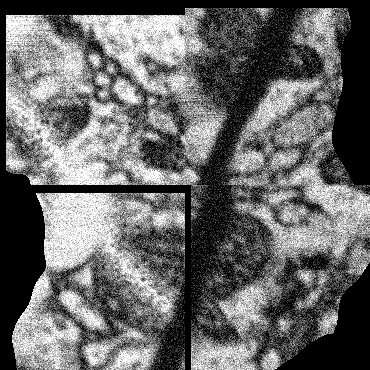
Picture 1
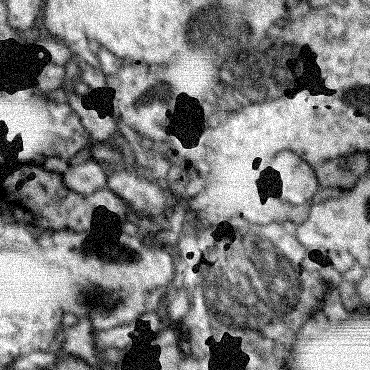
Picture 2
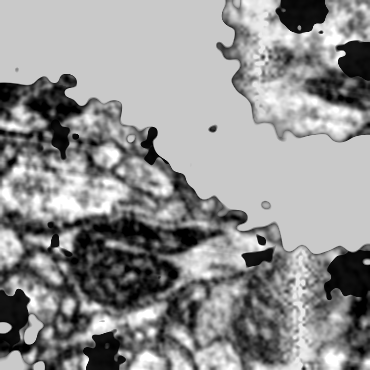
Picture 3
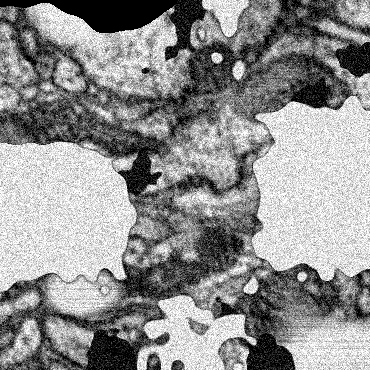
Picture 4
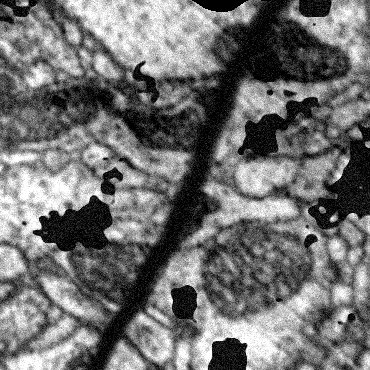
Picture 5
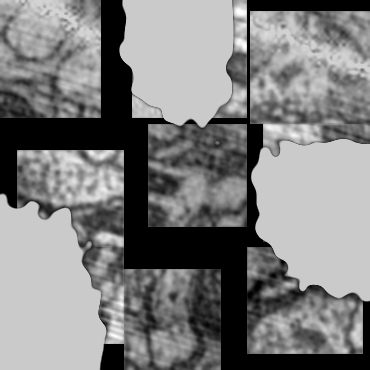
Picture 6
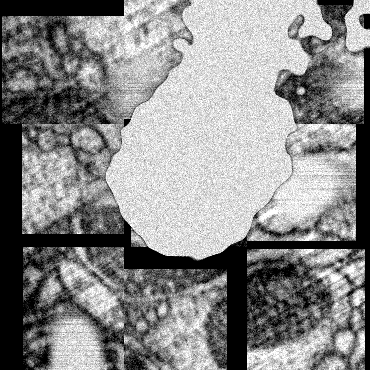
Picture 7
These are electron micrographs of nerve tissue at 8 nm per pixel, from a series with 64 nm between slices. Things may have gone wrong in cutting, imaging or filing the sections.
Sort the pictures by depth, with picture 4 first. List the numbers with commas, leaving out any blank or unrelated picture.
4, 7, 5, 1, 3, 6, 2

